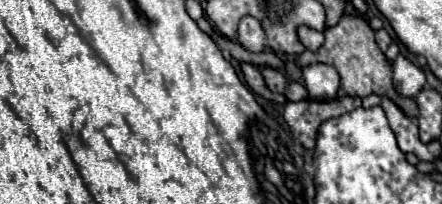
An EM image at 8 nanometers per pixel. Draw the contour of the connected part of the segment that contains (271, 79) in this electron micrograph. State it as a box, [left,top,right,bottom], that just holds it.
[262,68,286,92]

